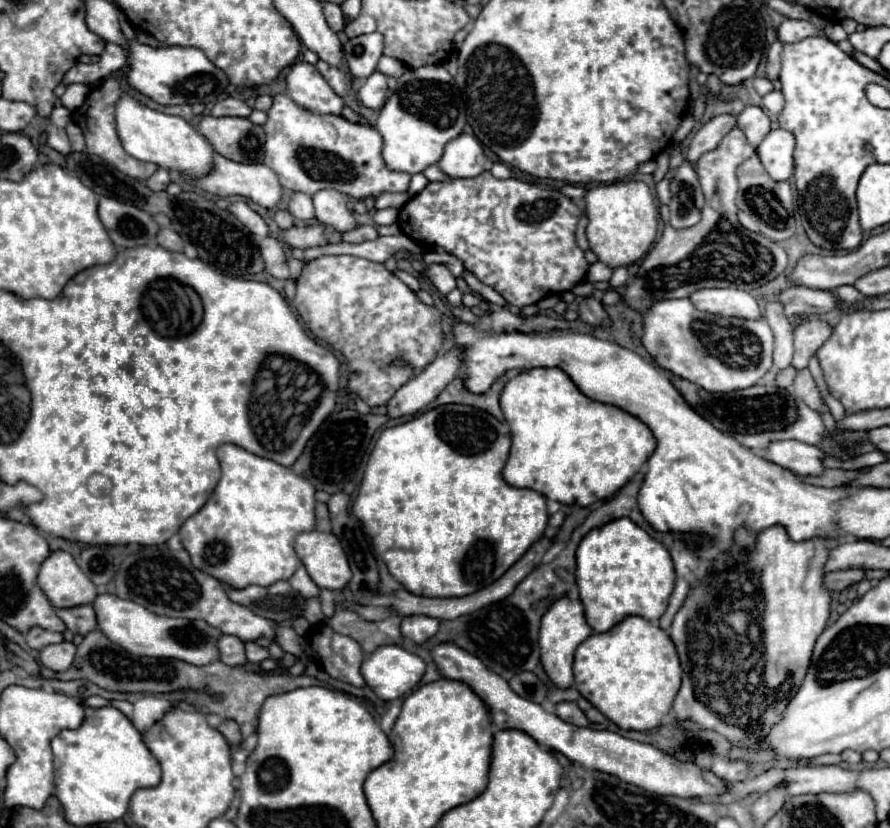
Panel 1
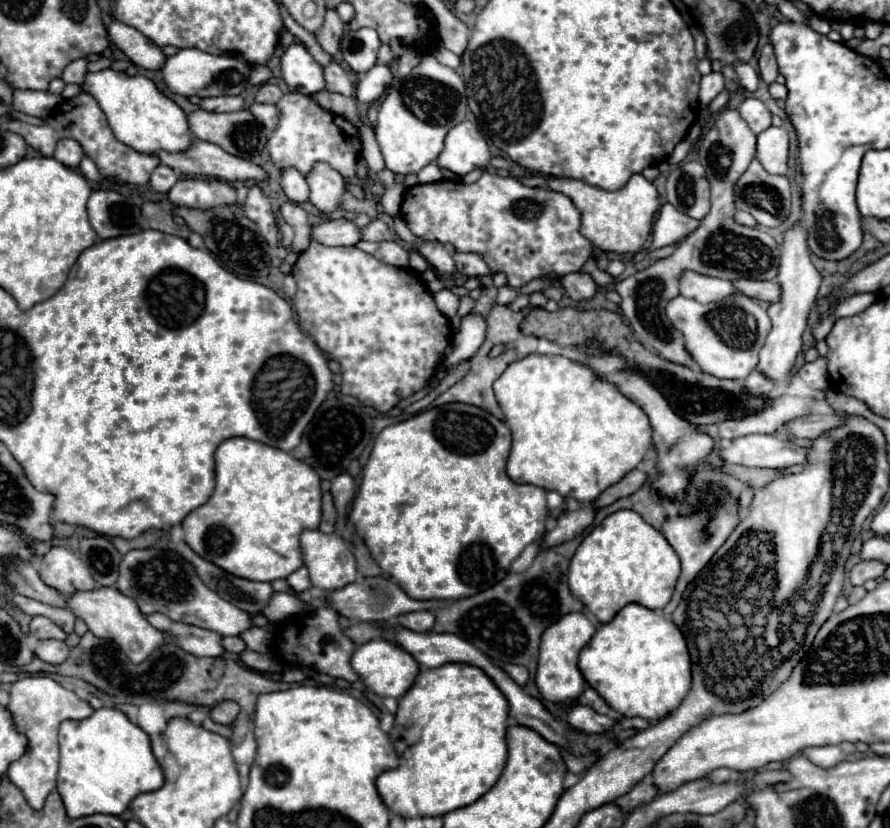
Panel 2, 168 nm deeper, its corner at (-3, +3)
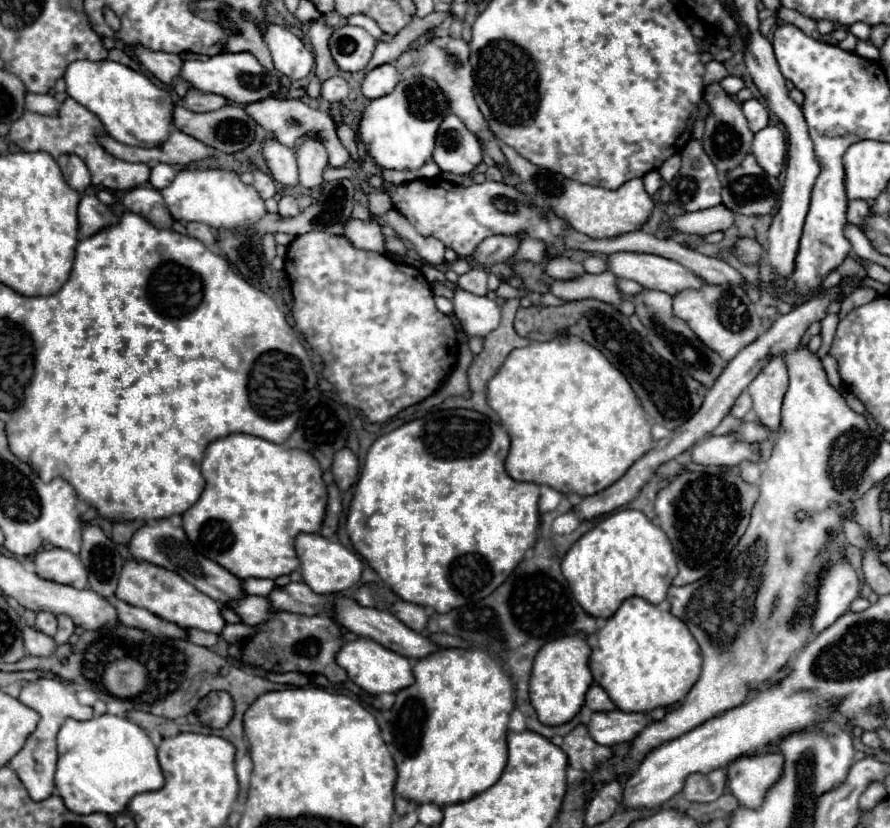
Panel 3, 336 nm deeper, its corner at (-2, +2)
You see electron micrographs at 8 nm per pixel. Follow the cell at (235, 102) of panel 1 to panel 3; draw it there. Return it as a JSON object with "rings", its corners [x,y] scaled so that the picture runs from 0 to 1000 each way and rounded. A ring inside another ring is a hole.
{"rings":[[[213,106],[207,118],[207,130],[216,133],[216,135],[236,135],[236,133],[245,133],[254,126],[256,126],[256,121],[252,116],[227,114],[227,111],[220,111],[218,106]]]}

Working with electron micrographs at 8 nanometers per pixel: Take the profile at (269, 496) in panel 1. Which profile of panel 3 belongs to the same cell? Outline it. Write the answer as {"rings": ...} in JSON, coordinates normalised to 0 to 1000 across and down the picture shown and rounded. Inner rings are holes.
{"rings":[[[258,524],[240,531],[227,556],[227,575],[231,589],[225,604],[204,621],[204,638],[218,662],[252,684],[263,696],[279,698],[303,698],[326,693],[335,688],[337,676],[330,664],[330,652],[337,643],[357,643],[366,616],[366,585],[362,580],[360,563],[346,546],[328,543],[281,524]]]}

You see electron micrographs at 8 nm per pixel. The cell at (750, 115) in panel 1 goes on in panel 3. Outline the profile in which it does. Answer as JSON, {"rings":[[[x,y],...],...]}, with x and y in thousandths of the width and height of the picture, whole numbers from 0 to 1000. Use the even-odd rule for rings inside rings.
{"rings":[[[847,118],[838,121],[834,126],[834,135],[836,135],[836,140],[838,140],[845,159],[852,159],[852,157],[856,157],[856,155],[863,152],[863,130],[856,123],[852,123]]]}

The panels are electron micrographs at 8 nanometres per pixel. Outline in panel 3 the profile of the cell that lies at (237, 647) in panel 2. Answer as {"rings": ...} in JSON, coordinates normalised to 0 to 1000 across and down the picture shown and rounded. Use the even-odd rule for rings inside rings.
{"rings":[[[209,761],[211,763],[211,773],[222,778],[222,780],[231,780],[238,783],[245,778],[245,766],[236,766],[236,763],[225,763],[225,761]]]}

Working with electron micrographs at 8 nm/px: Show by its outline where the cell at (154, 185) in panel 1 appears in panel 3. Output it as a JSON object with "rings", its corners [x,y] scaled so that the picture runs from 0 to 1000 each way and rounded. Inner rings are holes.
{"rings":[[[173,198],[171,200],[171,210],[169,210],[169,222],[175,227],[175,229],[182,229],[187,227],[198,213],[198,205],[191,200],[191,198]]]}

